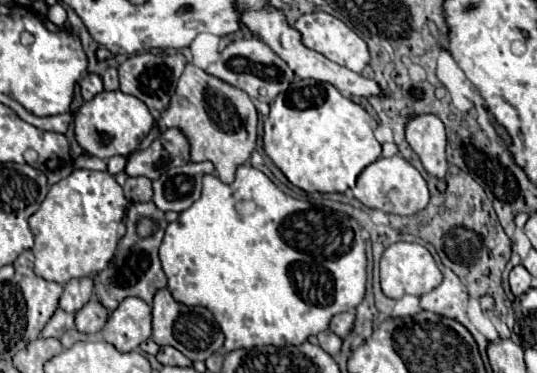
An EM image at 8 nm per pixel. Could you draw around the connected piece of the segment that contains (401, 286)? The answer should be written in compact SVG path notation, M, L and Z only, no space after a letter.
M393 243L385 249L380 260L380 285L383 293L391 299L401 299L403 295L425 295L441 283L441 271L433 255L419 243Z

